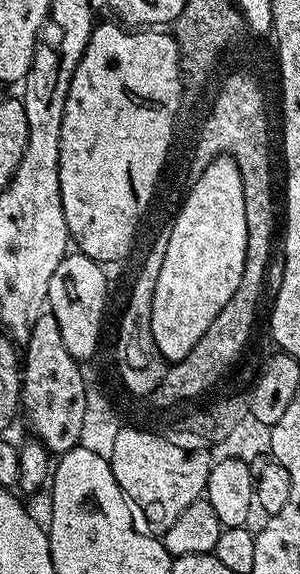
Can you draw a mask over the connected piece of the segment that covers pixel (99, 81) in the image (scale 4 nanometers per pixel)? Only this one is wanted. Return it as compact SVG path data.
M101 20L97 24L90 35L90 43L78 63L76 78L70 83L70 91L66 95L66 111L62 115L62 143L60 144L60 194L71 244L90 259L101 263L122 260L131 251L132 244L136 241L136 233L141 228L136 221L136 213L140 213L140 209L144 209L144 201L148 201L148 192L152 189L152 177L156 177L160 157L164 157L164 145L170 143L168 122L173 122L181 112L180 99L184 89L179 65L179 45L171 32L161 31L156 27L140 27L133 31L115 20L112 21Z

